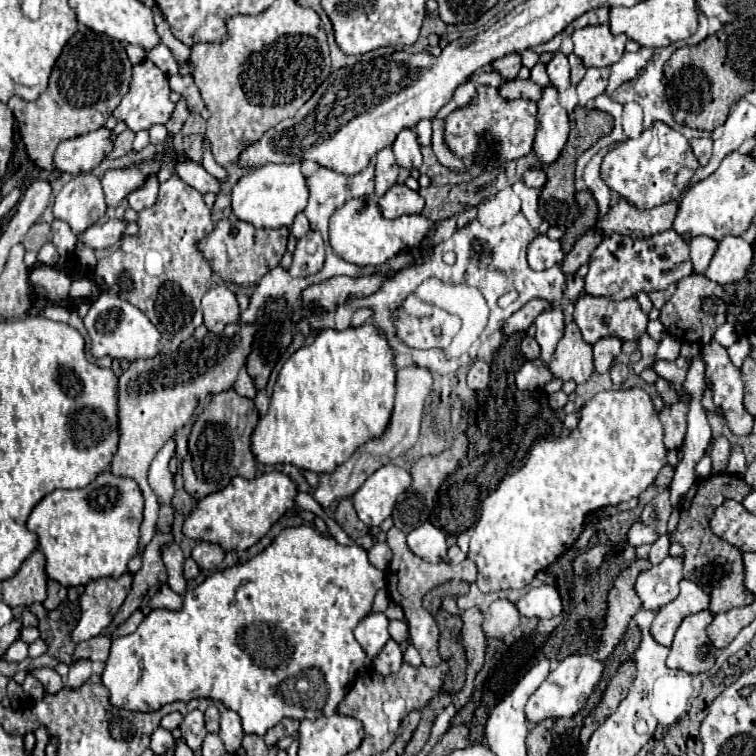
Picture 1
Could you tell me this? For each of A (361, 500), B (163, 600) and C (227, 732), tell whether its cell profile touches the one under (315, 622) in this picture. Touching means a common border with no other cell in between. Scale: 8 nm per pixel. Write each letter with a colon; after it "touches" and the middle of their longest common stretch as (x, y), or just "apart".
A: apart
B: touches (169, 609)
C: touches (239, 718)

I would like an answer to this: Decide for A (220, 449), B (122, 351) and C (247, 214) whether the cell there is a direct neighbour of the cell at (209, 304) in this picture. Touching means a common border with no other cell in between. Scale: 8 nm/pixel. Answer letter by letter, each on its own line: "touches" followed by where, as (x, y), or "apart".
A: apart
B: apart
C: apart

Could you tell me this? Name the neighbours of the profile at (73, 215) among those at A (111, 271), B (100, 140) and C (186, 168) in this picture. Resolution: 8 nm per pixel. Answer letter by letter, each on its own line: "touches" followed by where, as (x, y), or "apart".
A: apart
B: touches (80, 172)
C: apart

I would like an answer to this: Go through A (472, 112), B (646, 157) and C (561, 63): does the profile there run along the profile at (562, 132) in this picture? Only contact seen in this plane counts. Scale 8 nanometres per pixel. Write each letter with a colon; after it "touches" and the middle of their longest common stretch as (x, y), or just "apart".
A: touches (536, 127)
B: apart
C: touches (554, 87)

